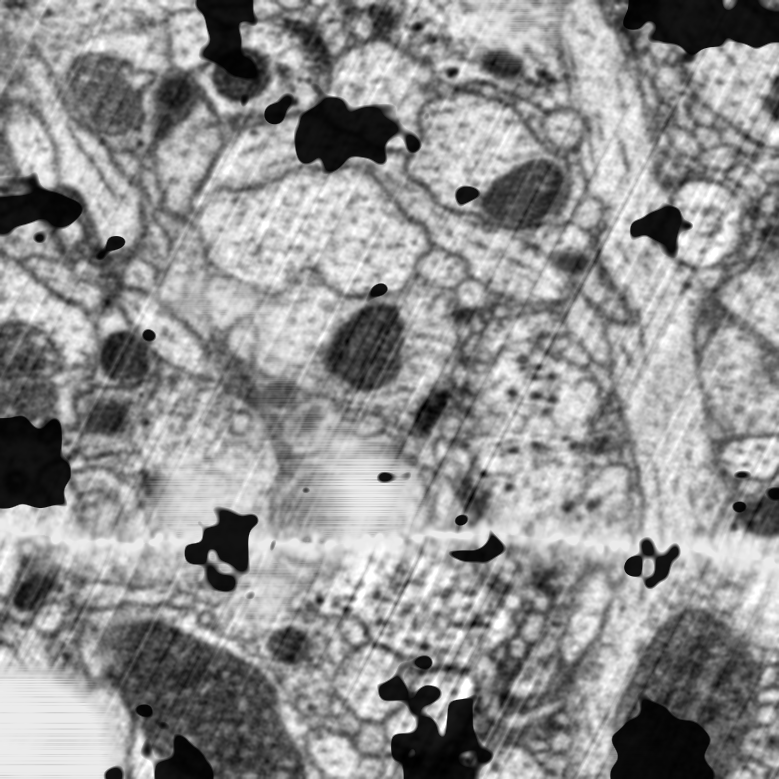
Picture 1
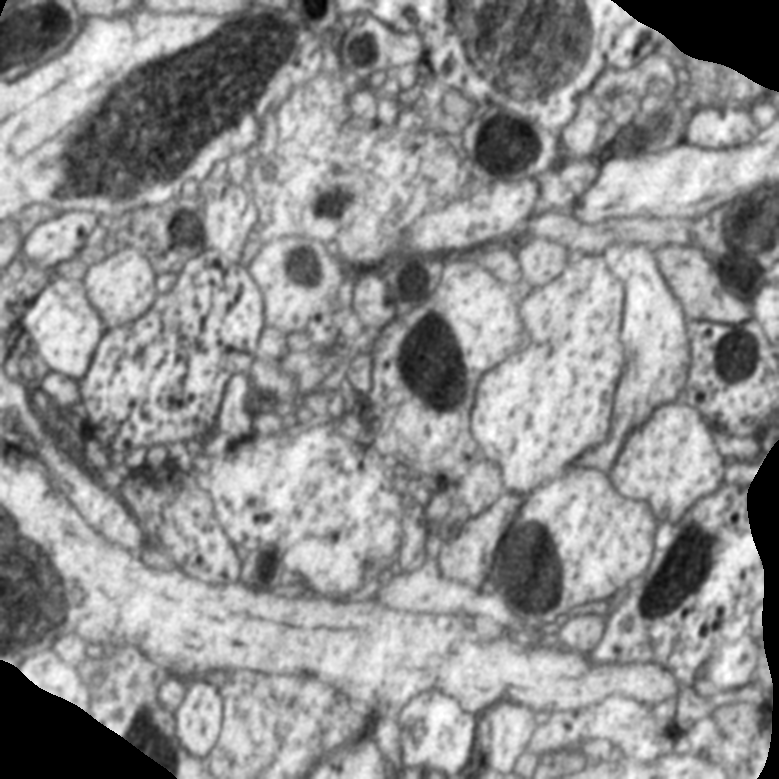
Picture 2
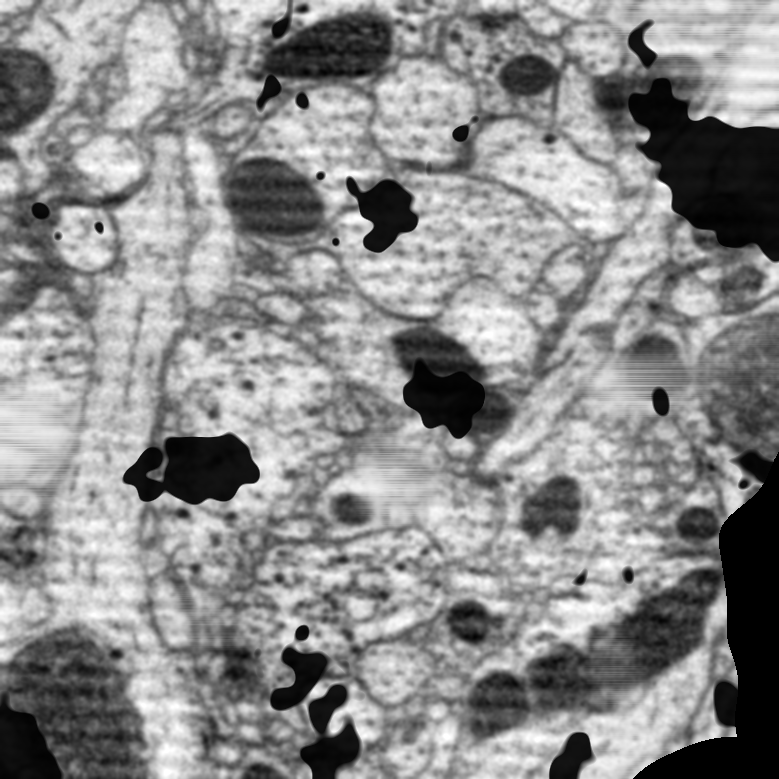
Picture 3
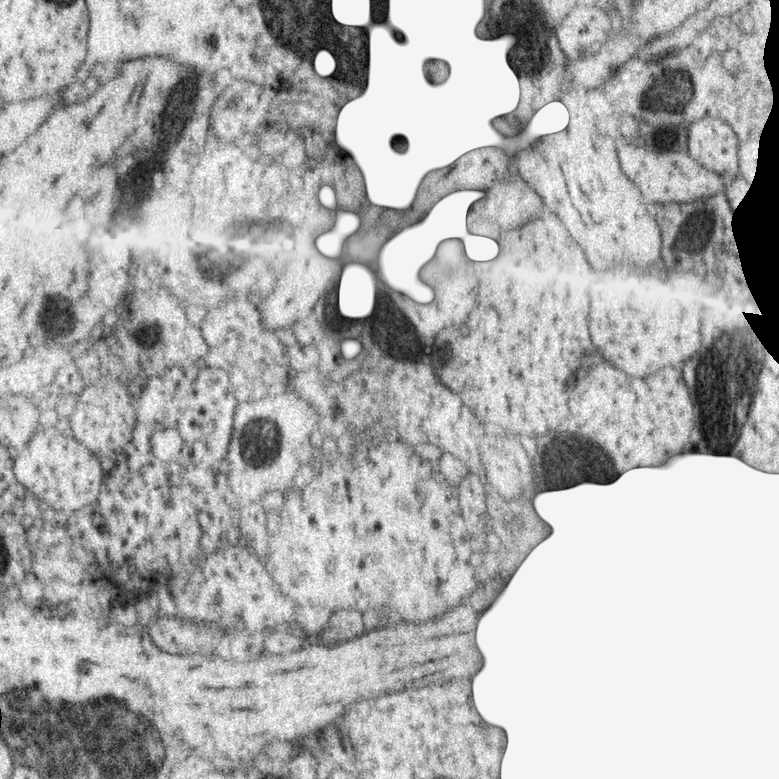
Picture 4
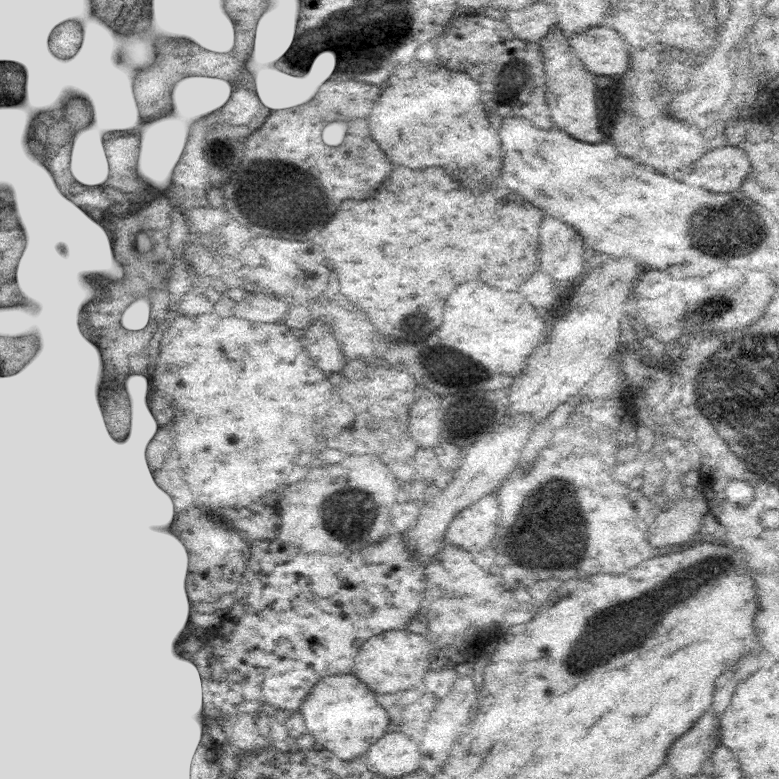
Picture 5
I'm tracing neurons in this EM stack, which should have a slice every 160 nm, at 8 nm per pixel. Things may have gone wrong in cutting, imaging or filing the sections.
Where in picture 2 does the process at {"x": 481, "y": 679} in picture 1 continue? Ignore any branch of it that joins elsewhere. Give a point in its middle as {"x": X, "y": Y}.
{"x": 63, "y": 390}

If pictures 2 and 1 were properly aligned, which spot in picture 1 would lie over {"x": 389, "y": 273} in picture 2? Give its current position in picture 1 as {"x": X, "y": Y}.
{"x": 288, "y": 429}

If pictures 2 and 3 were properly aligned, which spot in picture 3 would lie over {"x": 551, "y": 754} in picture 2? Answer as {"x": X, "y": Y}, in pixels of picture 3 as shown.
{"x": 101, "y": 114}

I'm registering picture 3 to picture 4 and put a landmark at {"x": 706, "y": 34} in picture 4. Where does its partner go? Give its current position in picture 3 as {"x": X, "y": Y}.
{"x": 710, "y": 46}

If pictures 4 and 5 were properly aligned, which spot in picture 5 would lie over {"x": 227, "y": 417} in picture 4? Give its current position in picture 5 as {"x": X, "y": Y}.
{"x": 377, "y": 541}

